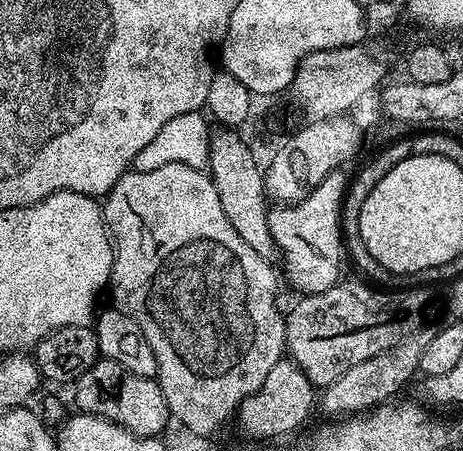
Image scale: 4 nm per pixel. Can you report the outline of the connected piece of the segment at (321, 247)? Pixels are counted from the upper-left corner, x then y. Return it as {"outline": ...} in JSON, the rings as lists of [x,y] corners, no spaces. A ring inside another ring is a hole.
{"outline":[[[343,169],[333,170],[320,184],[303,198],[301,202],[280,204],[268,211],[270,236],[274,236],[279,257],[284,257],[284,270],[292,281],[292,286],[300,290],[301,295],[326,292],[326,288],[337,285],[341,281],[340,250],[342,254],[342,231],[340,228],[340,207],[344,205],[346,174]]]}

